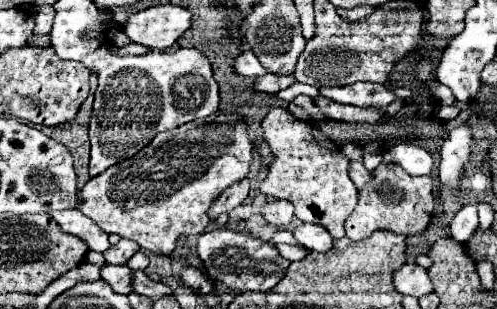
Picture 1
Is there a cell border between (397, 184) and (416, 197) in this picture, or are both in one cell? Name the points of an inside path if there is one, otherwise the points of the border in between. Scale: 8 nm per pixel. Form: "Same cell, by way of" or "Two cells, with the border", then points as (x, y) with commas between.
Same cell, by way of (410, 187)

